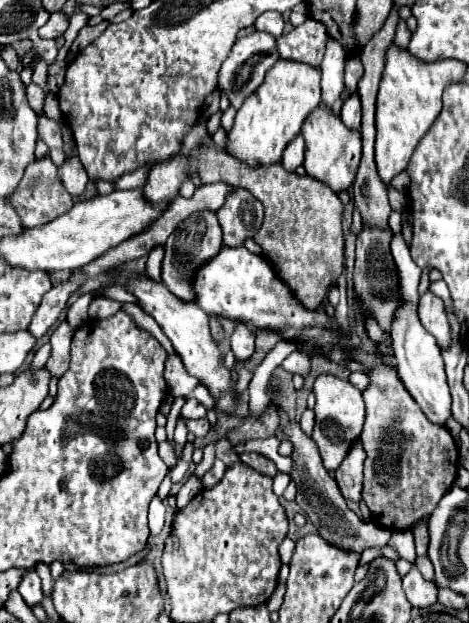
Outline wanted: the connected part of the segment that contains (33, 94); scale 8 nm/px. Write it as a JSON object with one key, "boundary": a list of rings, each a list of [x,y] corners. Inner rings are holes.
{"boundary":[[[30,84],[30,86],[26,86],[26,90],[28,90],[28,100],[30,100],[32,110],[36,114],[40,114],[44,110],[44,98],[46,98],[44,88],[38,86],[38,84]]]}

